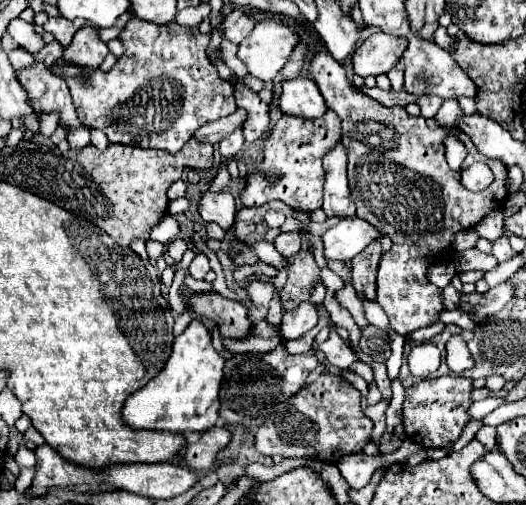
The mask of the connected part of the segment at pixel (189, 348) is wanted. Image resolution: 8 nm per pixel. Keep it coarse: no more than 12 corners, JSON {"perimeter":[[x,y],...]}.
{"perimeter":[[193,319],[123,407],[135,429],[207,431],[225,359]]}

